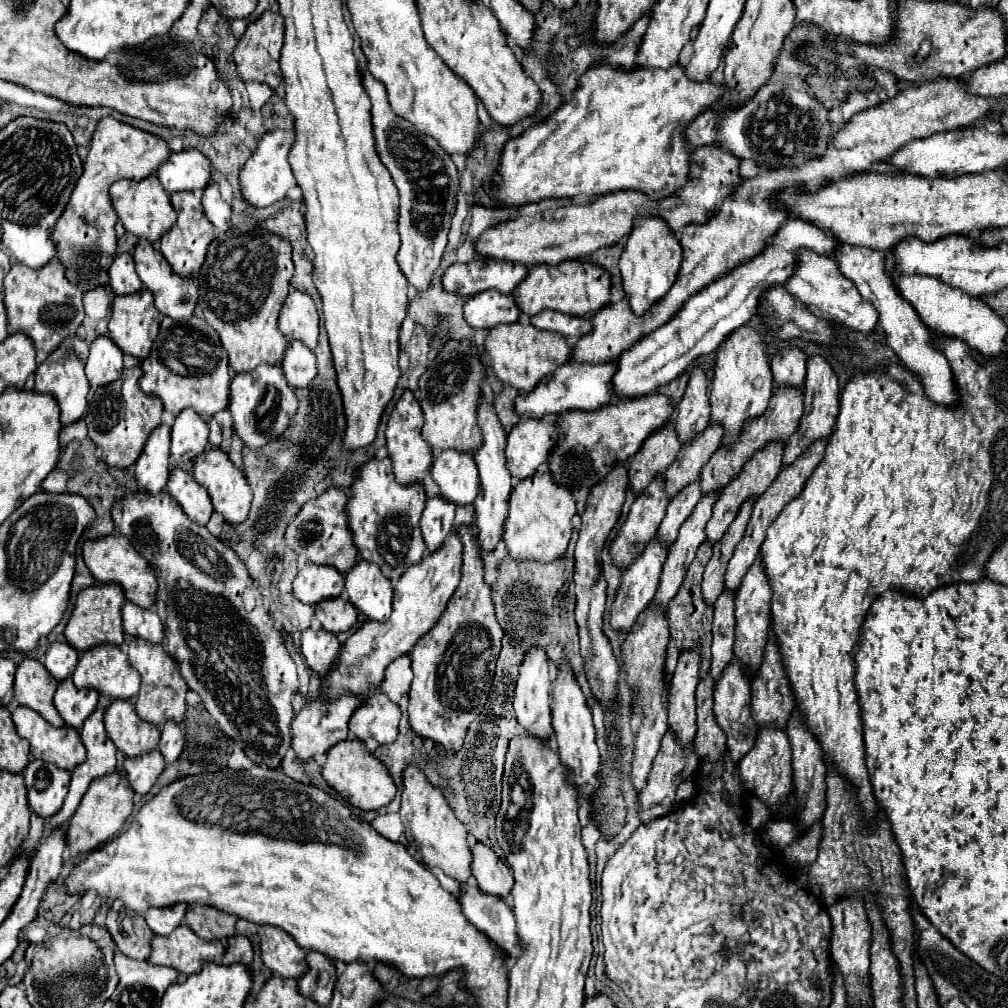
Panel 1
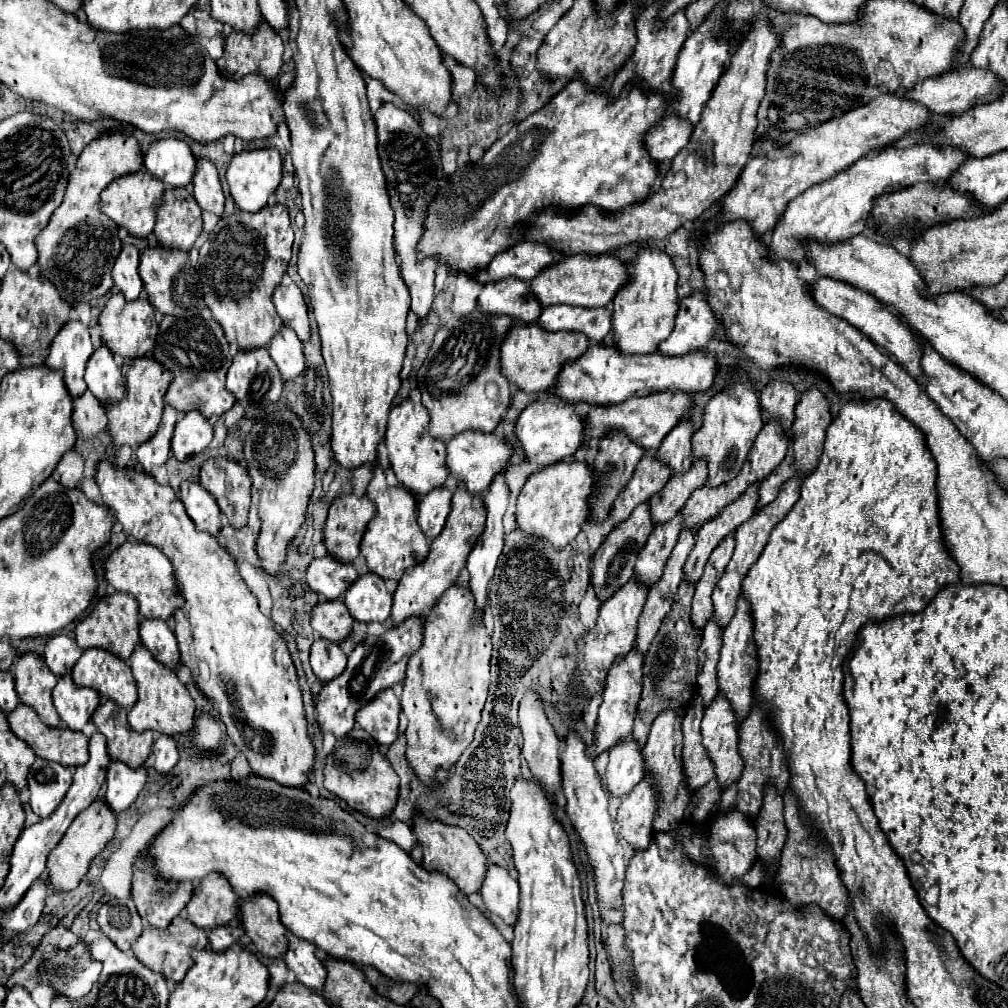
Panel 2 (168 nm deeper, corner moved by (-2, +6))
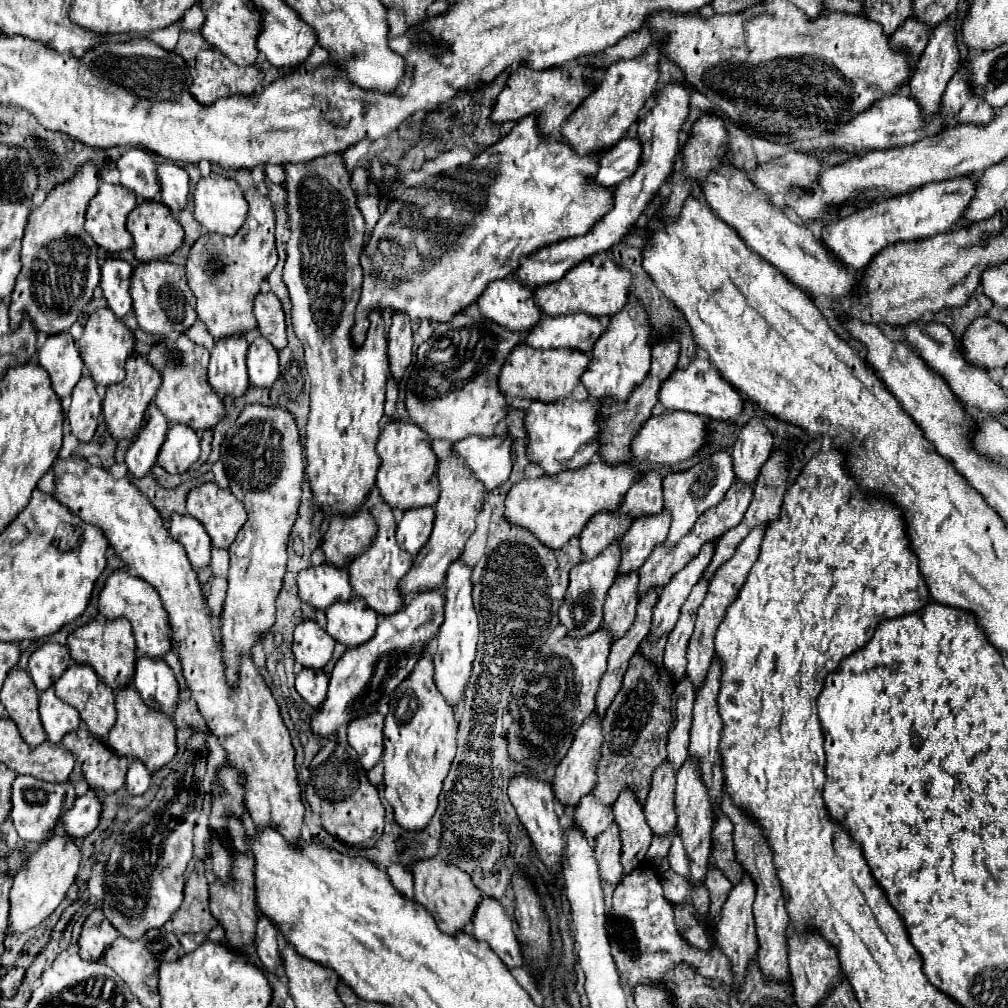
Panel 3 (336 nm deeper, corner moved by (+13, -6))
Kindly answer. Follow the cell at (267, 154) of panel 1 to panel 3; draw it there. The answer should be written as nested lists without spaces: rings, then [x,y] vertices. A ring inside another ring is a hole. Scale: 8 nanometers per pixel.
[[[220,173],[202,177],[194,193],[194,217],[210,233],[234,235],[246,221],[248,203],[234,179]]]

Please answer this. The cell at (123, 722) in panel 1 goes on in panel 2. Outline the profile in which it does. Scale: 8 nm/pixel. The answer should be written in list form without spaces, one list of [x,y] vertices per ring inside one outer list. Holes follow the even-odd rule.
[[[103,701],[91,715],[97,731],[107,739],[107,753],[113,761],[123,761],[131,769],[137,769],[151,755],[153,733],[135,733],[127,725],[127,715],[119,705]]]

